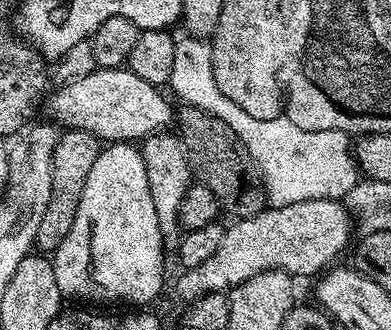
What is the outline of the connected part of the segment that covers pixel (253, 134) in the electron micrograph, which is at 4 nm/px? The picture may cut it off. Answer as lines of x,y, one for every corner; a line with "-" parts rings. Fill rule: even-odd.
196,35
181,36
174,47
174,67
167,88
173,89
184,105
193,105
222,119
246,147
265,187
265,200
273,207
310,199
343,200
360,180
349,134
337,129
306,131
285,117
254,119
238,103
231,102
214,81
212,47

